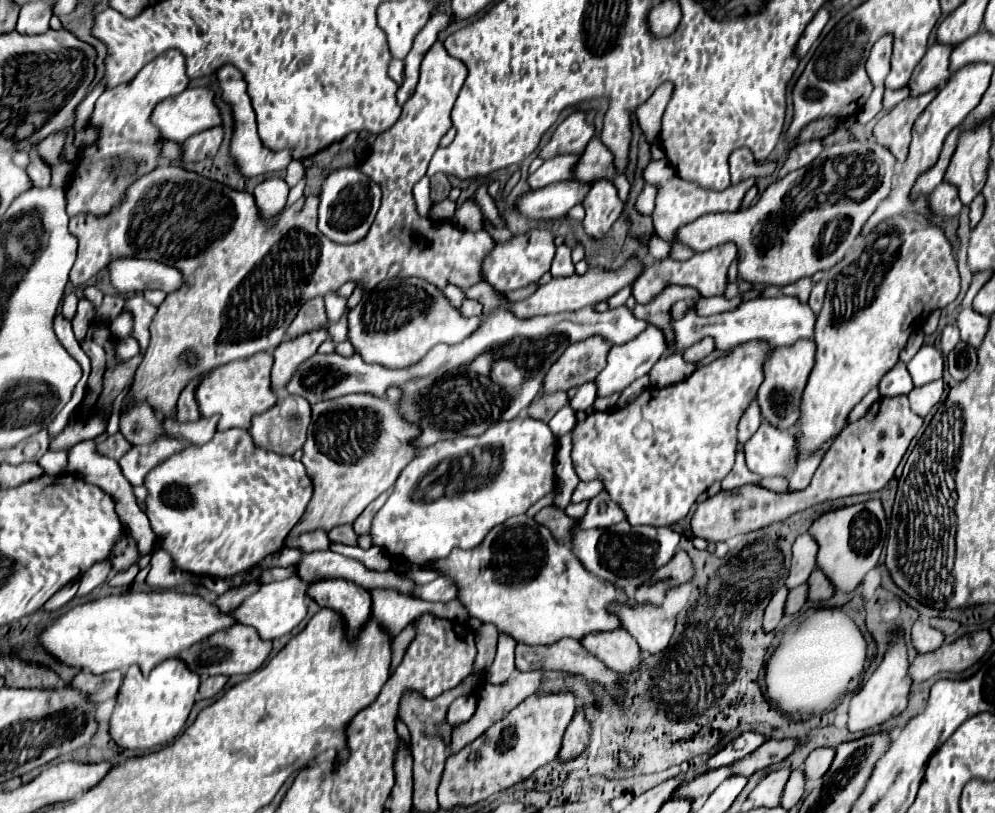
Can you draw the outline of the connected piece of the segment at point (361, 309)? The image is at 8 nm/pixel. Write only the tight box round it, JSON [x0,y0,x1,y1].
[347,278,481,368]

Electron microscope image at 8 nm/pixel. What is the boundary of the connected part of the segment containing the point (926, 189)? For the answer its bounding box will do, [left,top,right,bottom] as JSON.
[913,128,961,194]

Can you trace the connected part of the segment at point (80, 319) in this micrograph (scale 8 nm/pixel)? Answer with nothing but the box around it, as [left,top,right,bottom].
[73,300,95,342]

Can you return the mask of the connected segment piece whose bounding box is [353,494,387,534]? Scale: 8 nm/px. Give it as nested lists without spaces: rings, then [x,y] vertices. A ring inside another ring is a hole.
[[[381,494],[379,498],[375,498],[375,500],[373,500],[373,502],[359,514],[359,518],[353,522],[353,528],[355,528],[357,534],[369,534],[371,520],[373,520],[373,516],[377,514],[377,510],[383,506],[385,500],[387,500],[387,494]]]

